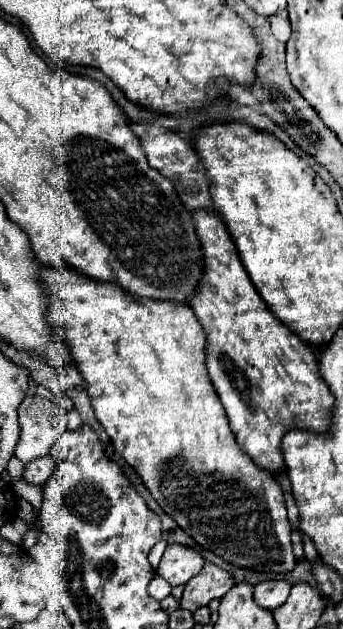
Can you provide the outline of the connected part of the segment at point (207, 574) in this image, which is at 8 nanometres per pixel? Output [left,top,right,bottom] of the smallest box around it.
[181,563,235,613]

